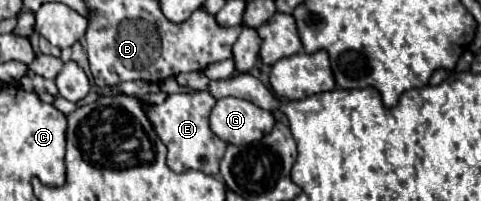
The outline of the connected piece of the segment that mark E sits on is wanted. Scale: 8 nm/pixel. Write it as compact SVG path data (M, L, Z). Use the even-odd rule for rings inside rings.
M177 92L169 94L161 104L147 104L147 118L153 124L155 132L159 134L161 142L167 146L167 164L175 172L187 170L201 170L209 176L219 174L219 162L225 154L227 144L219 140L209 130L209 112L215 104L215 98L207 92Z

